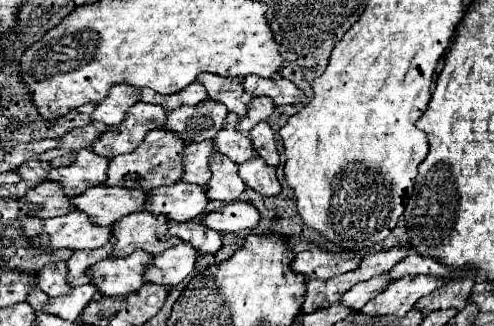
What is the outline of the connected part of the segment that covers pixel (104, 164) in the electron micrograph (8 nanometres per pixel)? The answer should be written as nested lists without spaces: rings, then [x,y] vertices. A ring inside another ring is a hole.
[[[80,151],[76,163],[52,169],[48,173],[48,181],[60,183],[70,197],[76,197],[90,187],[104,185],[106,171],[108,171],[108,159],[96,155],[94,151]]]

